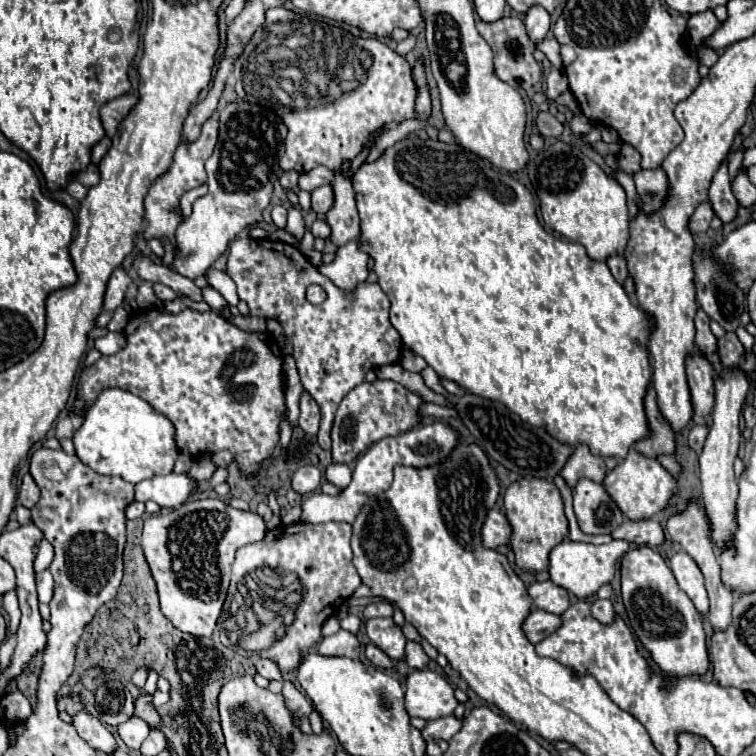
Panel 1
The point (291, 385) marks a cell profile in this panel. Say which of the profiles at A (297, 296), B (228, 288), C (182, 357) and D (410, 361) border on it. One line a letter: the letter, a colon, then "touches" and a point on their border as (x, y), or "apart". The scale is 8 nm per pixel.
A: touches (298, 371)
B: apart
C: touches (283, 385)
D: apart

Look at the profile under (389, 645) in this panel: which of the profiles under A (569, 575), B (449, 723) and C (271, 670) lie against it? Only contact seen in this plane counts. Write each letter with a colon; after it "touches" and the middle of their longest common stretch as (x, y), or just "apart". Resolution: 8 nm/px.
A: apart
B: apart
C: apart

